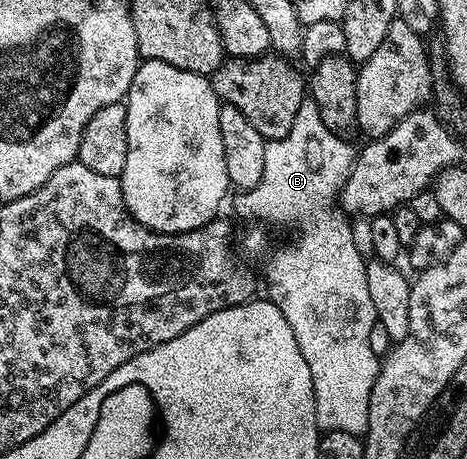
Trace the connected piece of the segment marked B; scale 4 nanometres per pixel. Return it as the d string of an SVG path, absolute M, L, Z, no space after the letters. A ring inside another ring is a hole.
M303 99L300 110L296 110L292 130L288 130L284 138L267 143L264 174L260 174L260 182L255 188L239 195L242 197L238 204L243 214L251 216L254 222L263 225L298 224L298 237L294 244L280 249L266 268L266 280L270 283L268 299L277 306L280 314L284 314L284 318L288 318L288 326L292 326L292 334L296 334L296 346L300 346L300 354L304 354L304 362L308 362L312 370L319 429L362 434L368 426L368 402L372 398L372 386L380 367L380 357L372 352L369 341L376 317L372 294L368 294L366 260L354 241L354 232L349 224L351 221L339 211L335 200L354 165L354 146L351 141L332 134L332 130L324 126L324 118L320 118L320 110L316 110L314 100Z

